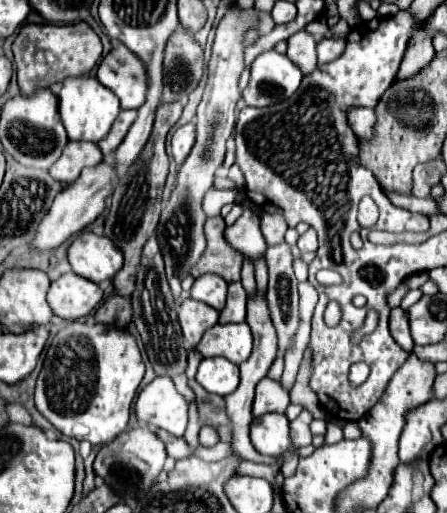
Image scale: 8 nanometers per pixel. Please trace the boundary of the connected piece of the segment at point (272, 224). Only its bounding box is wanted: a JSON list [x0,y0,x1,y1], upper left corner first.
[260,213,288,245]

